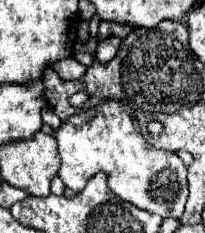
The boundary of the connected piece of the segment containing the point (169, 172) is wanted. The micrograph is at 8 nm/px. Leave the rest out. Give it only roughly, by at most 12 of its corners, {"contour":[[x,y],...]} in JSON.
{"contour":[[114,99],[54,131],[58,175],[120,199],[180,217],[188,169]]}

